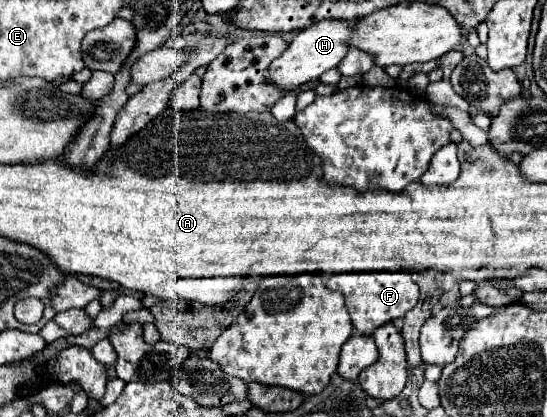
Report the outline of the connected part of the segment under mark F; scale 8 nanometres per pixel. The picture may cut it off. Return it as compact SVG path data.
M371 271L371 273L351 273L351 283L341 287L345 295L345 305L351 313L353 327L371 335L377 327L403 317L419 301L419 287L407 271Z

